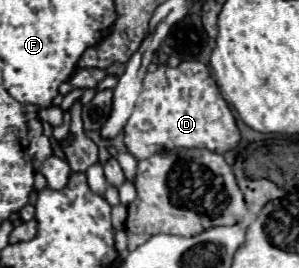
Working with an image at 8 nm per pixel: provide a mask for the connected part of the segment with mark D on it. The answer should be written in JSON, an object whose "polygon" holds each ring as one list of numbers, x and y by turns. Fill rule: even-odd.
{"polygon":[[182,61,178,67,158,65,154,73,146,73,134,113,124,127,124,145,138,161,176,147,226,153,236,147,238,141,240,131,236,127,236,119,228,103,222,99,216,83,210,79,208,67,200,61],[210,105,220,109,218,117,210,117]]}

